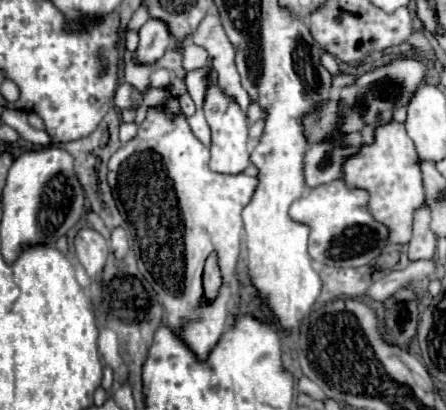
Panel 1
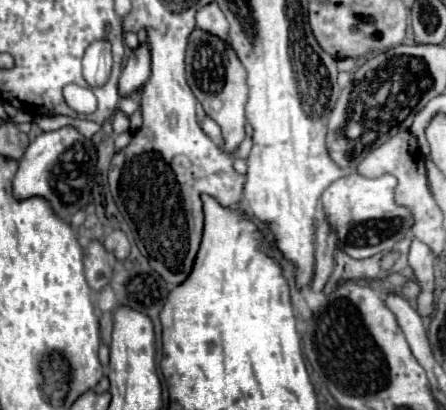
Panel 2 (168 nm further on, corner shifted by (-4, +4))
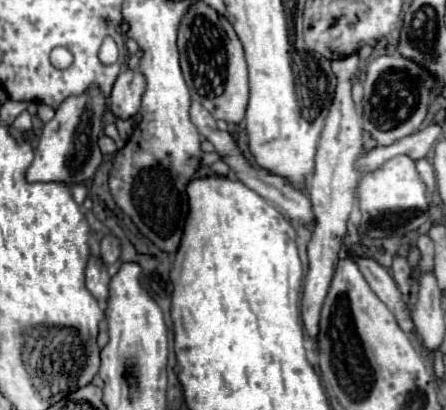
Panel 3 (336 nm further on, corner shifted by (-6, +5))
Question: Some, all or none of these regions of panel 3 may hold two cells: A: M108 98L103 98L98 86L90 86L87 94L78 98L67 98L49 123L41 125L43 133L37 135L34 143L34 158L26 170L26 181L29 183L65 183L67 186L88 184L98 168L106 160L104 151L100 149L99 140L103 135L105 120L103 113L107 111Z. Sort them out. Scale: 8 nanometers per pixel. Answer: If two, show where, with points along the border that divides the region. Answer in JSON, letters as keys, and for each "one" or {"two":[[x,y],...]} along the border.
{"A":"one"}

